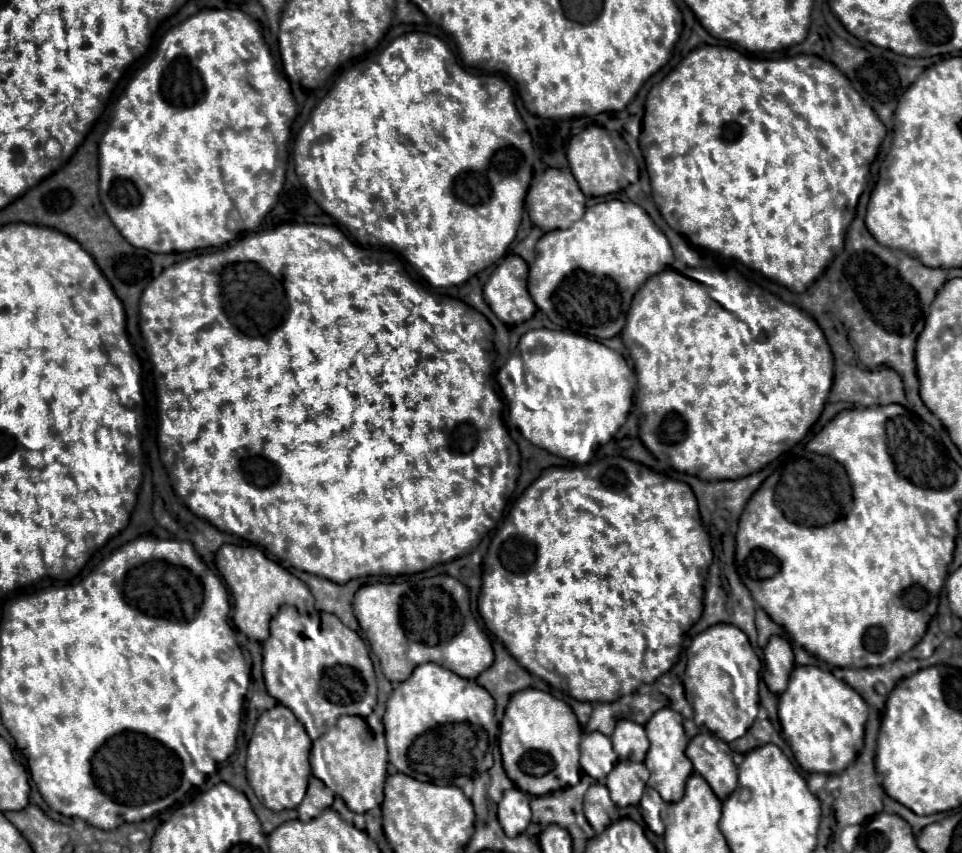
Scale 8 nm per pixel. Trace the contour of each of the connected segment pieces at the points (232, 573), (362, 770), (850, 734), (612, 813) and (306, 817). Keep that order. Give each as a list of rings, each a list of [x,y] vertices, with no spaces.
[[[224,544],[216,554],[216,566],[234,596],[232,620],[236,628],[244,632],[250,640],[264,642],[268,638],[270,620],[278,614],[282,604],[294,604],[300,610],[300,614],[314,612],[314,596],[310,594],[308,586],[294,574],[290,574],[286,568],[266,558],[266,554],[256,546]]]
[[[342,716],[322,738],[314,742],[310,752],[312,774],[320,778],[352,812],[368,812],[382,804],[384,784],[393,770],[388,763],[387,746],[375,744],[375,735],[360,716]]]
[[[796,666],[788,688],[779,696],[778,718],[804,772],[838,774],[854,762],[863,747],[868,705],[854,688],[834,674],[818,666]]]
[[[594,784],[588,788],[584,796],[584,816],[596,834],[604,832],[604,828],[608,828],[608,824],[618,818],[618,808],[610,800],[608,788],[604,784]]]
[[[305,796],[300,806],[298,806],[298,818],[302,822],[308,822],[312,818],[319,816],[322,813],[322,810],[318,810],[312,802],[310,802],[310,798]]]

